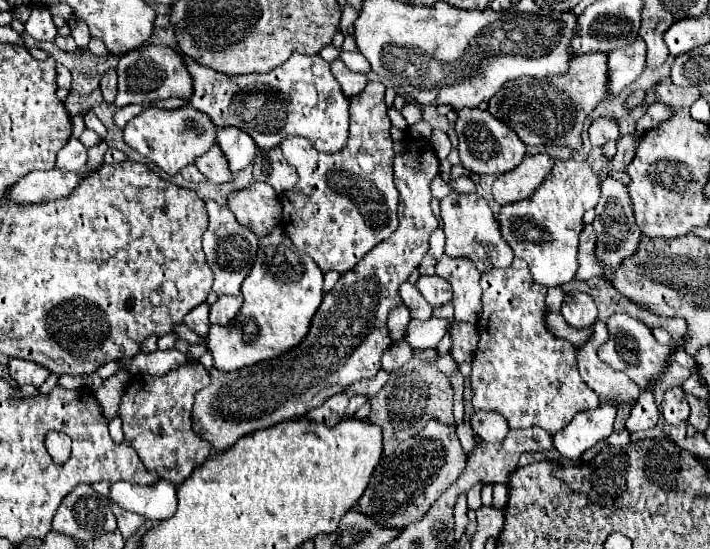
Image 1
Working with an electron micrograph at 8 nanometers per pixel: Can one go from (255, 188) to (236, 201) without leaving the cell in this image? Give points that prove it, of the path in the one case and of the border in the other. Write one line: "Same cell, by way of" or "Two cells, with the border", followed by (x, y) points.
Same cell, by way of (246, 197)

